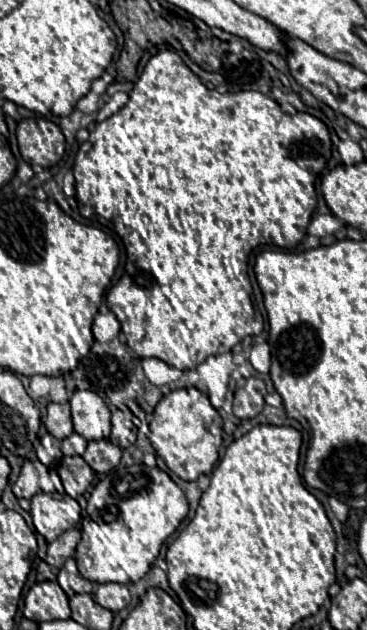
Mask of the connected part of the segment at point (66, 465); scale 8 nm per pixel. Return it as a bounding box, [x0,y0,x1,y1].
[57,456,95,498]

